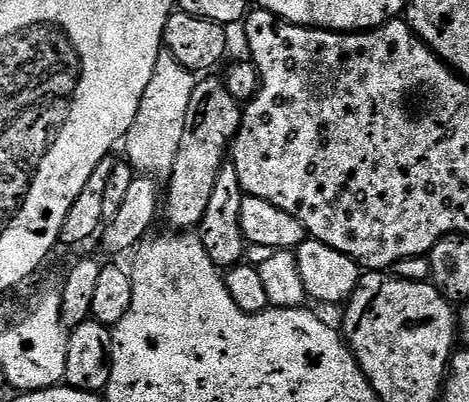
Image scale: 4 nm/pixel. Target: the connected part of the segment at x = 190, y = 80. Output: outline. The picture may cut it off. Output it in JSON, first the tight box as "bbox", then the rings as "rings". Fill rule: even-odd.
{"bbox":[122,54,197,177],"rings":[[[161,54],[160,60],[156,62],[156,72],[150,77],[150,85],[146,85],[146,93],[142,93],[134,125],[130,125],[122,140],[122,151],[124,147],[128,154],[125,155],[127,162],[137,172],[148,177],[167,177],[172,172],[174,157],[178,153],[182,133],[186,130],[190,97],[197,82],[197,76],[186,70],[173,55]]]}

